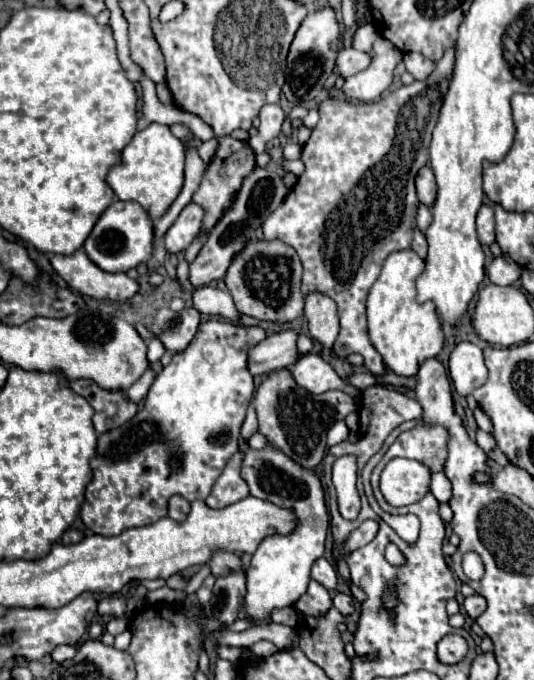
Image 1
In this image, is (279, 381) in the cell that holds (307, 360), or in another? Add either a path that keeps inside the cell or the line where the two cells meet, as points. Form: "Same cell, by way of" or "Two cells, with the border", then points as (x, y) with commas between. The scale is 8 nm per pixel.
Two cells, with the border (289, 369), (296, 384), (312, 394), (323, 394), (330, 390), (341, 390), (356, 399)

